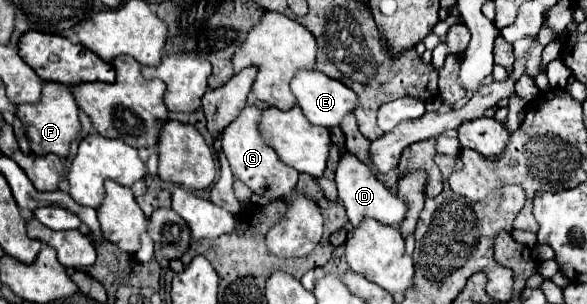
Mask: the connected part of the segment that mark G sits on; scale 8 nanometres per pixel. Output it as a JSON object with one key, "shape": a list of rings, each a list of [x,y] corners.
{"shape":[[[248,100],[246,106],[242,108],[242,112],[238,114],[238,118],[224,128],[222,150],[230,162],[234,176],[238,176],[246,186],[250,186],[250,190],[254,194],[266,196],[270,200],[280,200],[280,198],[294,194],[294,186],[298,182],[298,172],[294,168],[286,166],[278,158],[276,150],[262,138],[260,118],[262,118],[262,108],[256,102]]]}

